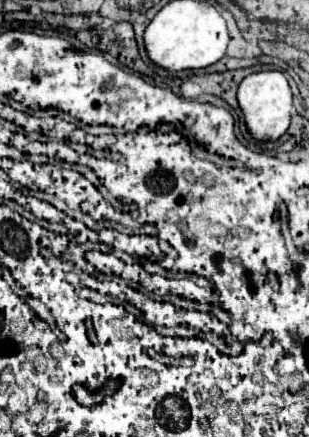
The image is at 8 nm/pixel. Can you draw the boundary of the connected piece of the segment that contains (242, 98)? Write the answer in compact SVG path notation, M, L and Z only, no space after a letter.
M261 71L245 77L237 91L239 107L245 115L245 123L249 133L259 141L277 141L287 129L291 121L293 109L293 95L291 87L281 71Z

